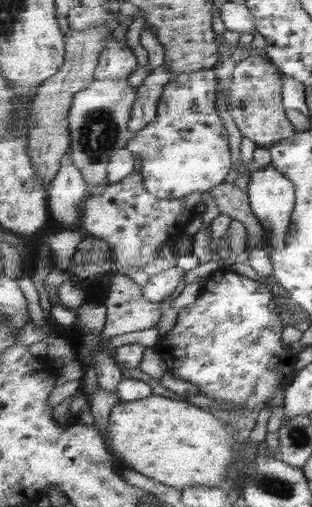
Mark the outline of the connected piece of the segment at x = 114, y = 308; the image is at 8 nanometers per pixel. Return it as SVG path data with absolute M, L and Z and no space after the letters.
M112 275L111 282L104 301L108 318L102 336L115 337L155 328L165 307L159 308L159 303L151 303L145 299L144 288L137 285L128 275Z

